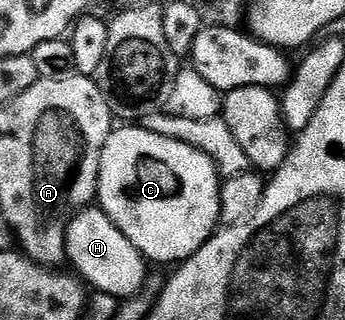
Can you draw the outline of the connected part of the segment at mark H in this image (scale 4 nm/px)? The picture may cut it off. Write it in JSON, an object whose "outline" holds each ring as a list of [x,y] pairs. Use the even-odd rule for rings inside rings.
{"outline":[[[89,206],[69,220],[66,246],[67,263],[72,263],[77,268],[75,271],[79,279],[85,285],[93,284],[91,287],[95,291],[110,294],[121,302],[144,291],[150,275],[149,261],[136,249],[134,242],[130,242],[130,238],[126,238],[126,234],[122,234],[122,230],[110,222],[99,206]]]}

